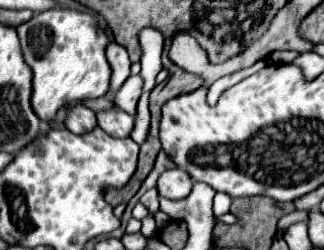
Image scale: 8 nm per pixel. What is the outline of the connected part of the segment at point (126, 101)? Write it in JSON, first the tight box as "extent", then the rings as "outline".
{"extent":[114,75,142,115],"outline":[[[130,75],[126,79],[126,83],[120,87],[120,91],[114,95],[114,103],[116,107],[120,107],[122,111],[136,115],[136,103],[142,95],[142,77],[140,75]]]}

